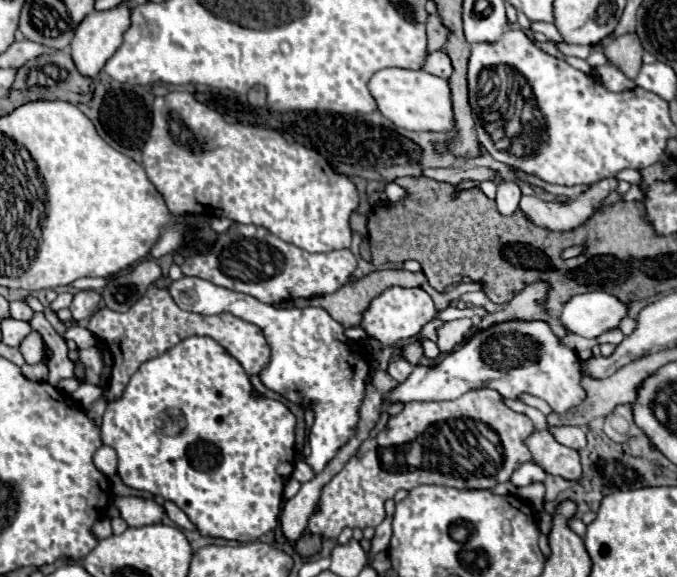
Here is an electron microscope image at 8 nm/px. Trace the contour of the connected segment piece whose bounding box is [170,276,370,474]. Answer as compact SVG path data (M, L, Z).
M190 276L172 282L170 296L182 310L206 316L232 312L234 316L260 326L272 350L270 364L260 372L260 380L266 388L278 392L292 404L314 412L316 420L310 428L312 452L304 460L314 474L320 474L338 450L354 438L360 422L360 406L366 396L366 380L370 376L370 362L352 348L344 334L344 326L322 308L276 308L262 304L252 296L226 292L208 280Z

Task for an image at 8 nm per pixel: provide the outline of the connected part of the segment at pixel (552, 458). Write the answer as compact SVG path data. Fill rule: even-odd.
M538 424L534 436L530 436L530 440L526 440L526 444L534 456L534 462L538 466L542 466L546 470L546 474L580 480L582 468L580 468L578 452L558 444L550 436L550 432L546 432L546 424Z

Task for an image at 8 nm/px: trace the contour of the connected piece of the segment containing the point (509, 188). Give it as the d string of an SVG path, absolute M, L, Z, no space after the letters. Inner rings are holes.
M500 180L498 182L498 194L496 194L496 206L502 216L512 216L518 210L520 204L520 188L512 180Z

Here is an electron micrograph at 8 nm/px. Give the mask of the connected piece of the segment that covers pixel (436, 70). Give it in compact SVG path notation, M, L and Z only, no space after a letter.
M438 50L438 52L432 52L428 54L426 58L426 64L424 64L424 70L434 74L434 76L440 76L440 78L450 78L452 76L452 64L450 64L450 58L446 52Z

